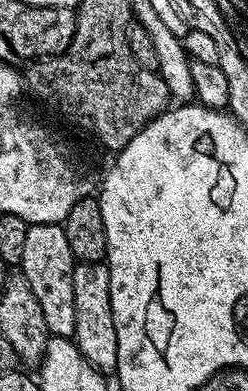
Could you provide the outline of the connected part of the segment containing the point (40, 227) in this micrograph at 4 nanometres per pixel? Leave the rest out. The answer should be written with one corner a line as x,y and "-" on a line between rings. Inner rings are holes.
28,224
19,271
25,276
27,285
31,285
31,293
35,293
40,307
43,308
43,317
47,321
50,336
71,337
75,333
74,266
71,245
67,245
67,233
62,224

